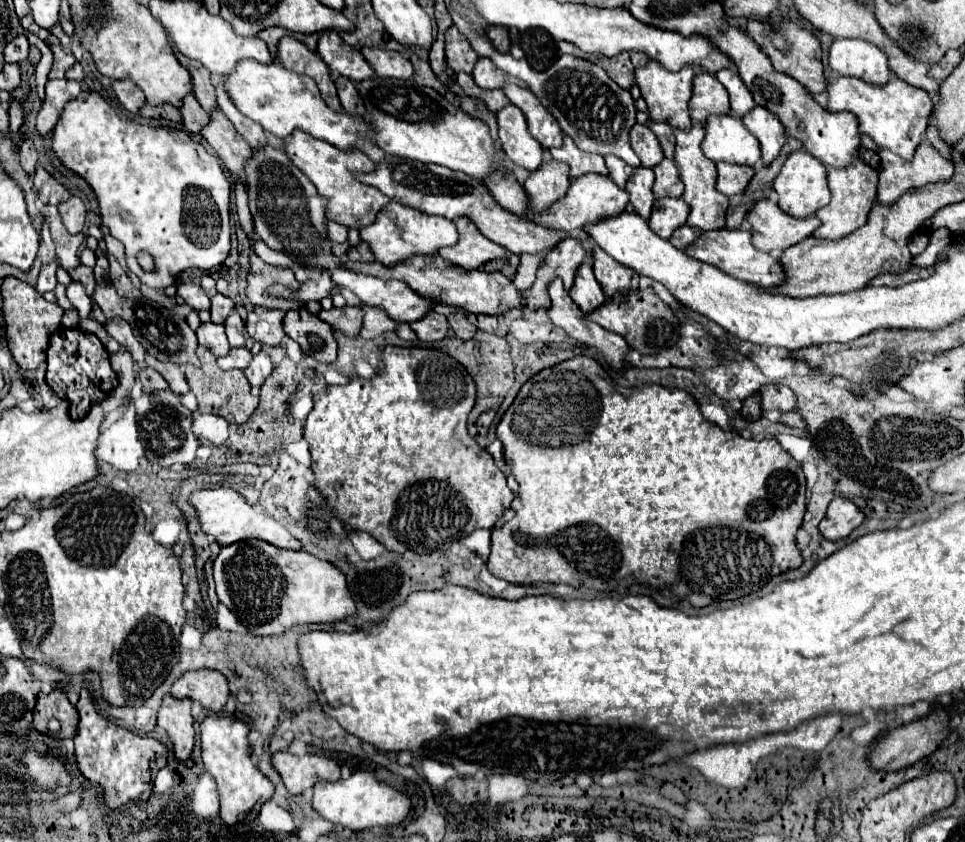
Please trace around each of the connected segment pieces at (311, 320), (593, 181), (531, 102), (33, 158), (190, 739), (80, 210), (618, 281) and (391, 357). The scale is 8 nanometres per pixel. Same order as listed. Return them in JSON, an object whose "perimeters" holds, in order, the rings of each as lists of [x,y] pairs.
{"perimeters":[[[[306,308],[288,310],[284,318],[284,332],[300,344],[306,356],[318,362],[336,362],[336,338],[330,324],[322,322],[318,316],[310,314]]],[[[584,174],[580,178],[572,178],[568,194],[560,202],[552,204],[548,208],[548,212],[544,212],[544,216],[538,216],[534,222],[542,224],[546,228],[570,232],[570,230],[576,230],[576,228],[584,228],[586,224],[596,224],[604,218],[614,218],[614,216],[622,214],[628,202],[630,202],[628,192],[624,188],[618,188],[610,176]]],[[[506,82],[502,90],[506,98],[524,112],[528,130],[540,142],[542,148],[552,148],[562,144],[562,130],[560,126],[556,126],[556,118],[552,118],[552,114],[544,110],[540,100],[528,88]]],[[[32,140],[22,142],[22,146],[20,146],[20,164],[22,164],[22,168],[24,168],[28,174],[32,174],[34,168],[36,168],[36,162],[38,162],[38,154],[36,154],[34,142],[32,142]]],[[[168,694],[158,710],[158,726],[168,732],[174,744],[174,756],[178,760],[186,760],[194,748],[194,720],[190,714],[190,704],[192,700],[188,698],[174,698]]],[[[70,196],[66,202],[58,204],[62,222],[66,224],[70,234],[78,234],[84,228],[84,218],[86,218],[86,206],[78,196]]],[[[594,246],[592,248],[592,258],[594,258],[594,276],[602,284],[604,294],[610,298],[616,292],[626,292],[626,290],[636,290],[638,288],[638,274],[632,268],[626,268],[612,260],[608,254],[604,254],[602,248]]],[[[386,346],[382,350],[382,362],[384,362],[384,368],[378,370],[378,374],[370,380],[356,376],[356,378],[350,378],[350,382],[344,386],[326,386],[324,390],[314,394],[314,408],[308,414],[308,420],[304,426],[304,438],[310,444],[312,470],[316,478],[314,484],[320,490],[320,494],[328,500],[328,506],[330,506],[330,512],[318,510],[318,514],[324,518],[326,514],[338,516],[344,524],[352,526],[354,530],[368,532],[372,538],[384,544],[390,552],[404,554],[410,550],[414,554],[428,554],[432,550],[448,550],[454,542],[468,536],[476,528],[476,524],[478,528],[492,528],[500,520],[502,512],[510,508],[510,502],[514,498],[514,494],[506,486],[506,476],[498,470],[494,458],[482,446],[478,446],[478,442],[472,436],[468,436],[466,422],[476,402],[476,384],[472,376],[468,374],[468,370],[458,360],[454,360],[450,354],[436,350],[436,348]]]]}

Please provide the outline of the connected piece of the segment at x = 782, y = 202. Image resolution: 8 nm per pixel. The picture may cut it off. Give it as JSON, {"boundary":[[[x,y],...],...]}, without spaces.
{"boundary":[[[802,150],[792,152],[788,156],[780,174],[774,180],[774,190],[778,194],[778,206],[794,218],[808,218],[818,208],[822,208],[830,202],[830,188],[826,182],[826,166]]]}

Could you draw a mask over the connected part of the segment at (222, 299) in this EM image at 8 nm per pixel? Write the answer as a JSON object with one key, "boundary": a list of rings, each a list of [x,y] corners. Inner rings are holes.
{"boundary":[[[214,294],[212,298],[212,308],[210,308],[210,314],[212,314],[212,322],[214,324],[222,324],[224,318],[234,310],[234,302],[228,298],[228,296],[222,296],[222,294]]]}

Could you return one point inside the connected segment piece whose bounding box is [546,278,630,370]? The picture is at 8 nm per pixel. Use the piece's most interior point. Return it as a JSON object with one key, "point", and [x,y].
{"point":[564,313]}

